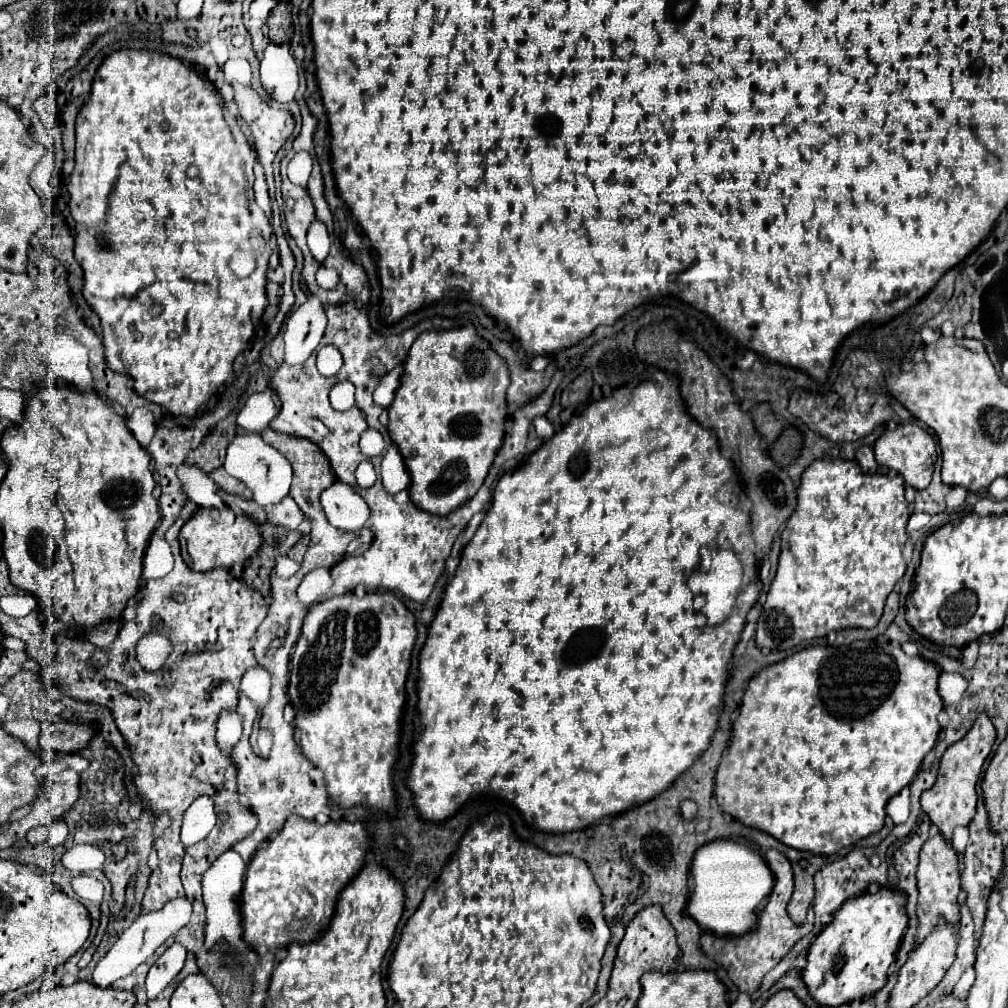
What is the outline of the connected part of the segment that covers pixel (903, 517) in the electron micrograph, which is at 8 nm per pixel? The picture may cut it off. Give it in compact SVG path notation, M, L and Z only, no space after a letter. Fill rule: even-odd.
M817 459L813 461L797 489L799 507L781 531L781 555L767 601L757 621L755 643L761 649L785 651L801 641L825 637L829 631L861 627L873 629L883 613L887 595L905 575L903 547L907 541L907 519L911 515L905 499L901 475L865 475L857 461Z

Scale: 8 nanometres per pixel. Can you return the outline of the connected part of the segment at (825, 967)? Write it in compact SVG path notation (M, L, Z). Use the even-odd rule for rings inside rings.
M879 889L875 895L861 895L855 899L849 899L833 917L833 923L827 925L819 937L813 941L813 945L807 951L807 965L801 971L801 977L809 989L809 995L819 1001L823 1007L839 1007L845 1003L851 1003L855 999L863 999L879 991L883 983L887 981L887 969L895 961L895 951L899 949L901 935L907 929L907 911L905 911L905 895L891 891L891 889Z

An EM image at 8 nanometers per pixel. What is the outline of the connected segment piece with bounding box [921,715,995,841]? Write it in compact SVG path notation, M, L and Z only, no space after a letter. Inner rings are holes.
M987 715L975 723L975 727L955 745L951 745L939 765L937 783L921 795L921 807L929 815L931 823L939 829L939 833L951 841L955 827L965 827L975 817L975 805L977 805L977 793L975 785L979 781L979 773L983 769L983 763L987 755L991 753L991 747L995 743L995 727L991 727L991 721Z

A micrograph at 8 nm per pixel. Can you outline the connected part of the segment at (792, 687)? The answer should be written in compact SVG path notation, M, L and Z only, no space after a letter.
M855 641L849 647L829 647L829 645L817 645L803 649L789 659L769 665L761 669L747 685L743 703L739 707L739 715L733 721L733 737L731 745L721 757L721 763L715 773L715 799L721 805L725 813L729 813L733 819L741 821L747 827L765 831L773 835L777 841L781 841L787 847L809 851L813 855L833 855L845 847L855 845L859 839L865 839L883 827L885 819L885 805L887 801L897 795L903 787L907 787L923 761L923 757L933 749L937 735L941 731L937 723L937 715L943 709L943 701L937 693L937 677L939 669L935 663L929 663L921 657L907 657L901 647L891 647L879 641Z

